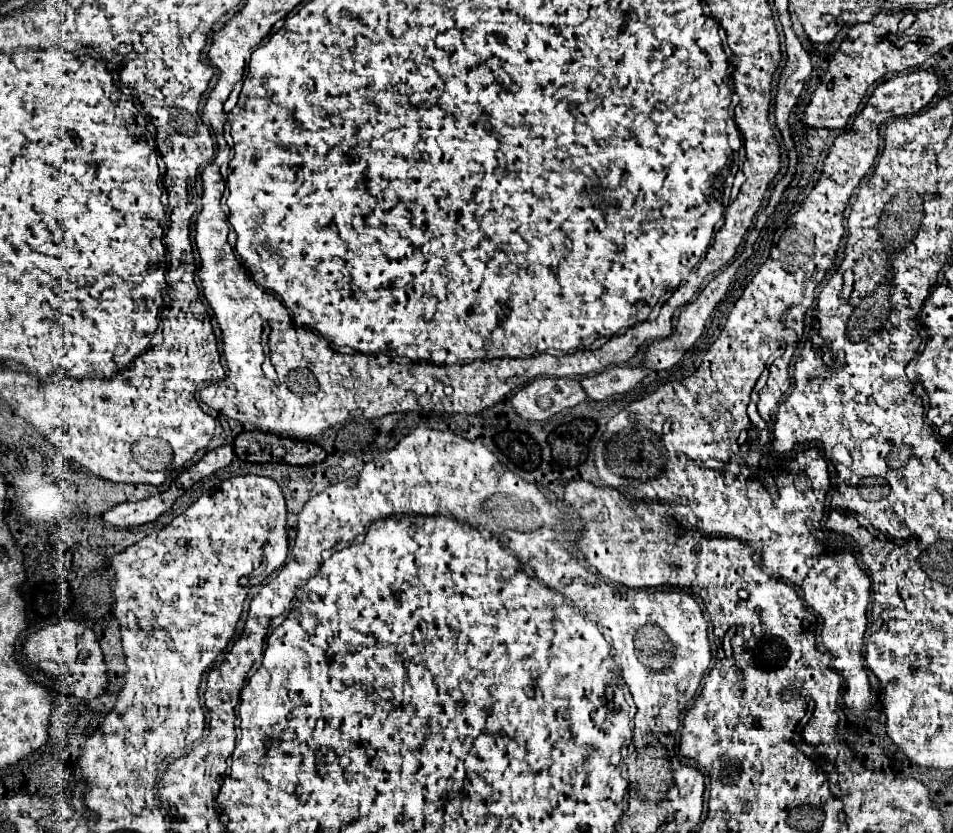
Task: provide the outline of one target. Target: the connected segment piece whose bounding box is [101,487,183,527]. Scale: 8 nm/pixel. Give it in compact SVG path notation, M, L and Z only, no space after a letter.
M171 487L165 493L157 493L153 497L141 499L141 501L129 501L129 503L119 503L113 509L105 511L101 519L109 525L119 525L119 527L137 527L149 521L155 521L161 513L165 513L175 499L183 493L183 489Z

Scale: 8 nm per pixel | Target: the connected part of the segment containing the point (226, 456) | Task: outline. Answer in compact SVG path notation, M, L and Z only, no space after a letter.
M223 445L223 447L217 447L217 449L205 453L203 459L199 463L194 464L190 470L200 474L199 479L203 479L211 471L217 471L217 469L229 465L231 459L233 459L233 445Z

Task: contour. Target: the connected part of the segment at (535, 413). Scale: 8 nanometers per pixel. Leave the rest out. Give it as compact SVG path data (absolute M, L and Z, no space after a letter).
M535 379L517 391L509 403L521 419L543 421L585 399L587 393L577 379Z

